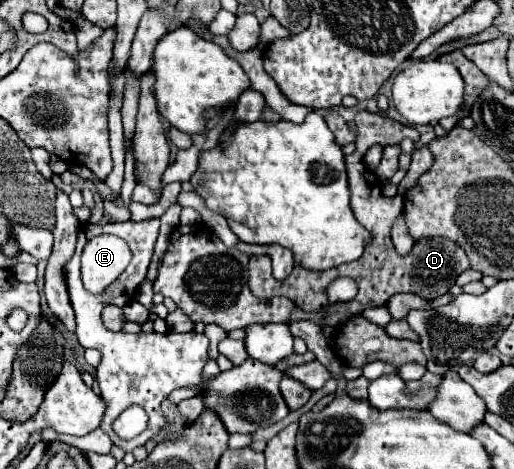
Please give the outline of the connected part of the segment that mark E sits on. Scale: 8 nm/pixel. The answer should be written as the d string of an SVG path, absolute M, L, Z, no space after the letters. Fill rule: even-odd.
M104 234L86 243L81 257L81 275L85 289L102 295L128 266L132 253L127 243Z

